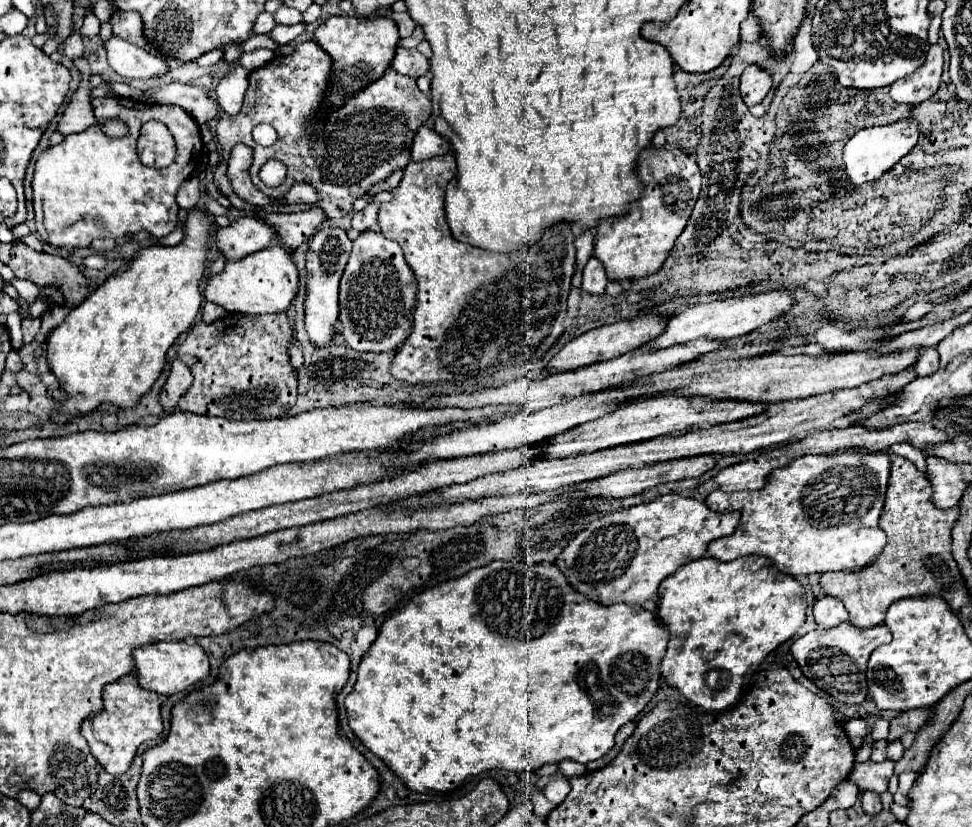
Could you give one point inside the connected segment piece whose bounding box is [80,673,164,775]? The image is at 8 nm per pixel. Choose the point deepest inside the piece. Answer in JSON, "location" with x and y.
{"location":[131,715]}

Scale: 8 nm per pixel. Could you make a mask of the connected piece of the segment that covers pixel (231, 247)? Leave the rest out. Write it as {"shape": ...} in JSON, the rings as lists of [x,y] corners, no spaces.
{"shape":[[[248,215],[236,219],[230,227],[218,229],[216,243],[228,261],[238,261],[250,253],[266,249],[276,237],[278,233],[274,233],[272,225],[260,221],[256,215]]]}

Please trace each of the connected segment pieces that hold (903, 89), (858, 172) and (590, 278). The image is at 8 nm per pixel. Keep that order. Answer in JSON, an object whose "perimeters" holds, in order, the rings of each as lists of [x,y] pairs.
{"perimeters":[[[[938,43],[930,45],[922,67],[918,67],[910,77],[902,77],[902,81],[894,81],[894,85],[890,85],[890,97],[896,103],[906,105],[918,105],[930,99],[940,85],[942,69],[944,69],[942,47]]],[[[900,119],[900,121],[884,125],[884,127],[860,129],[844,145],[844,165],[846,165],[846,175],[848,175],[850,183],[862,185],[866,181],[874,181],[880,175],[884,175],[894,163],[898,163],[906,153],[912,151],[912,147],[918,141],[918,135],[920,135],[918,123],[912,119]]],[[[592,255],[582,271],[582,289],[586,289],[592,295],[602,295],[606,281],[608,281],[608,277],[606,277],[602,261],[598,261],[598,257]]]]}

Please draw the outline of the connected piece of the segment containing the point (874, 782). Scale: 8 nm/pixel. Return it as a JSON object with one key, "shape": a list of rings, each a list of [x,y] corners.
{"shape":[[[886,759],[882,763],[874,763],[874,761],[866,761],[866,763],[856,763],[850,779],[858,785],[858,789],[862,791],[876,791],[876,793],[884,793],[888,791],[888,781],[892,777],[894,771],[894,761]]]}

